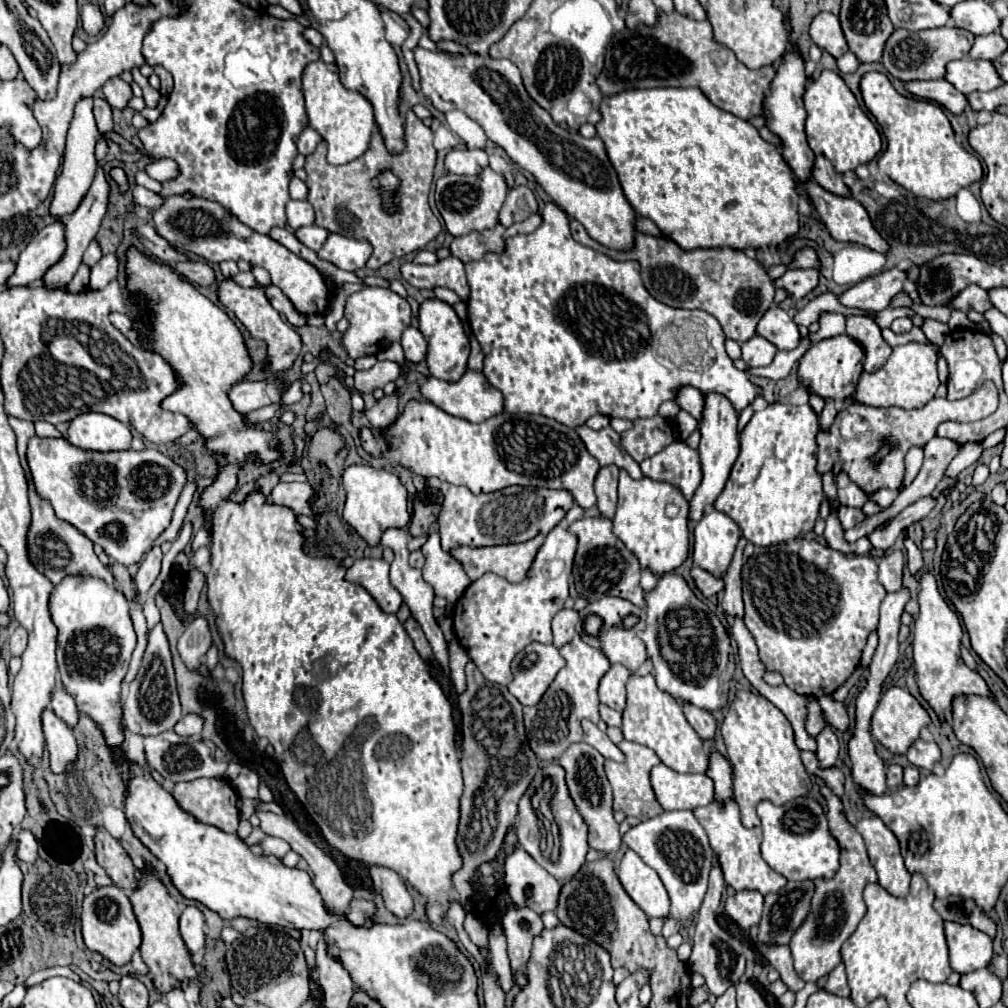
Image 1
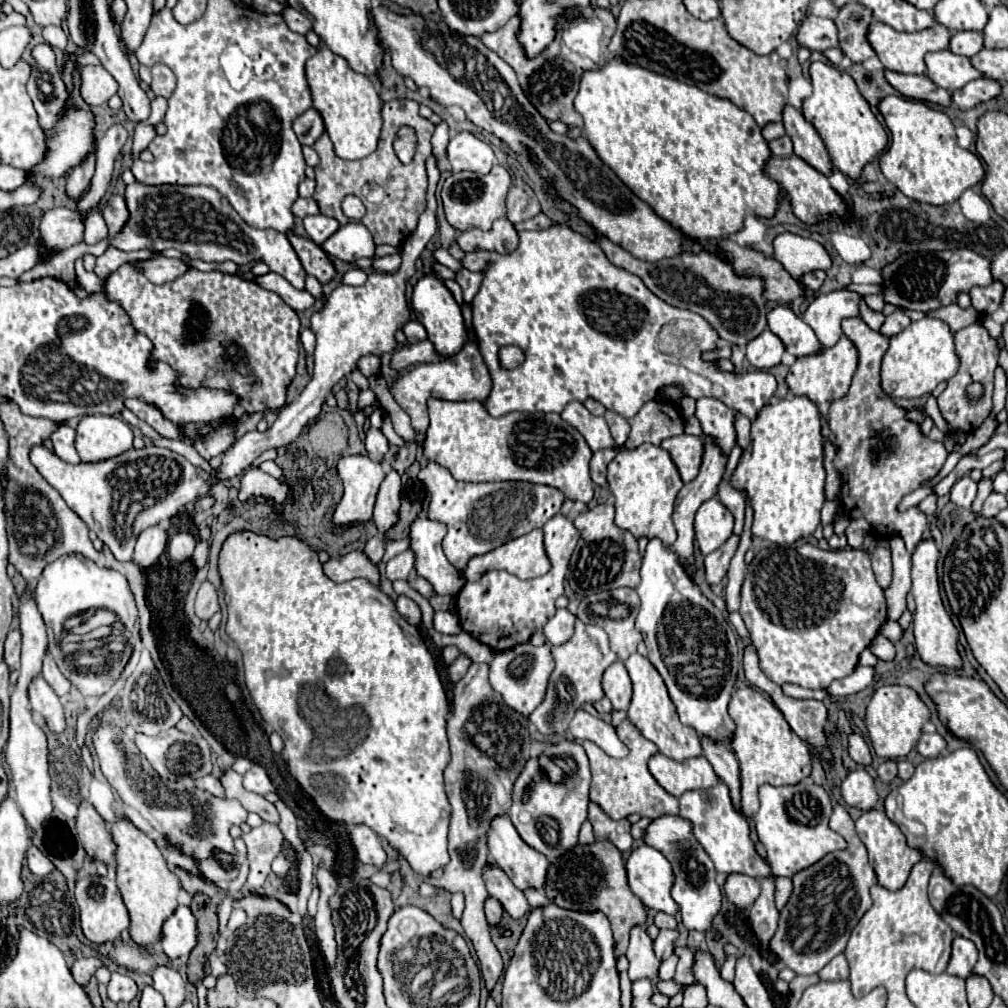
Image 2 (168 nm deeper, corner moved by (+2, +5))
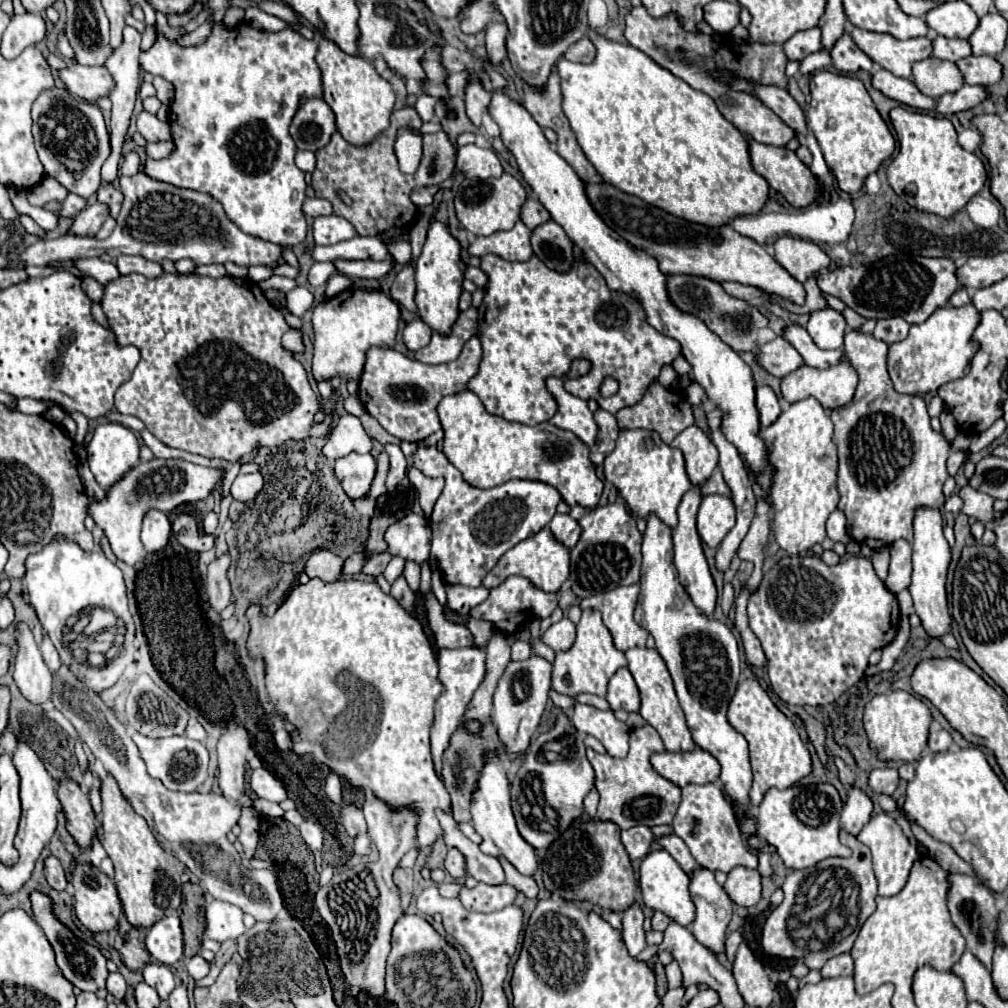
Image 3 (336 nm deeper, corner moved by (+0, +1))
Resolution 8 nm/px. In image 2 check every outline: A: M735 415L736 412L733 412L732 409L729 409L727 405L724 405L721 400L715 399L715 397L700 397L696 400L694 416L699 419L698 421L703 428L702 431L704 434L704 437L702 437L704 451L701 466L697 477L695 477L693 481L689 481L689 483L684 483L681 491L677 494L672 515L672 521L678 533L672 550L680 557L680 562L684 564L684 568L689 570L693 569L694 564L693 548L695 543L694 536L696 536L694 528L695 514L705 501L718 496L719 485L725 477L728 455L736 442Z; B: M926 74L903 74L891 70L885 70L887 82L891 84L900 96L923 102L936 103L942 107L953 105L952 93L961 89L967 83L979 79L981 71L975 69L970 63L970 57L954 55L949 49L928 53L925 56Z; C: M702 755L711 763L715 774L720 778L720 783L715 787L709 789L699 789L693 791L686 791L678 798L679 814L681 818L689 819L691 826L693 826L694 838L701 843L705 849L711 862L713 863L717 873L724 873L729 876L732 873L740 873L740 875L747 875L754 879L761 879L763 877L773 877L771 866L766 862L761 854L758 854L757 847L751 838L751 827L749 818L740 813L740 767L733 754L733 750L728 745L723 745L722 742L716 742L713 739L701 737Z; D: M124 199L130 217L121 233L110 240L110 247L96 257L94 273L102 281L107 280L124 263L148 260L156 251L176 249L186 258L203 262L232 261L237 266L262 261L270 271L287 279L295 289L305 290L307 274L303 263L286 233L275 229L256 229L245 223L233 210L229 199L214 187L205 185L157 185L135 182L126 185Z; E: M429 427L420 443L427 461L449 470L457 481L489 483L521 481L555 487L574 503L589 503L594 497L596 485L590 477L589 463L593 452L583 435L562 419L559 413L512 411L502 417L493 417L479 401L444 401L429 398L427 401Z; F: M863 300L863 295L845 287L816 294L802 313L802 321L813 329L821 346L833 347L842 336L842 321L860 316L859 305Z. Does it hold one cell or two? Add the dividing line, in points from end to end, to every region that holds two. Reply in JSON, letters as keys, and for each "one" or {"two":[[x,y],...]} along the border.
{"A":{"two":[[704,435],[708,434],[721,451],[727,455]]},"B":{"two":[[926,73],[936,84],[951,93]]},"C":{"two":[[720,782],[722,781],[728,787],[732,804],[739,811]]},"D":{"two":[[110,246],[116,246],[128,251],[148,249],[153,252]]},"E":"one","F":"one"}

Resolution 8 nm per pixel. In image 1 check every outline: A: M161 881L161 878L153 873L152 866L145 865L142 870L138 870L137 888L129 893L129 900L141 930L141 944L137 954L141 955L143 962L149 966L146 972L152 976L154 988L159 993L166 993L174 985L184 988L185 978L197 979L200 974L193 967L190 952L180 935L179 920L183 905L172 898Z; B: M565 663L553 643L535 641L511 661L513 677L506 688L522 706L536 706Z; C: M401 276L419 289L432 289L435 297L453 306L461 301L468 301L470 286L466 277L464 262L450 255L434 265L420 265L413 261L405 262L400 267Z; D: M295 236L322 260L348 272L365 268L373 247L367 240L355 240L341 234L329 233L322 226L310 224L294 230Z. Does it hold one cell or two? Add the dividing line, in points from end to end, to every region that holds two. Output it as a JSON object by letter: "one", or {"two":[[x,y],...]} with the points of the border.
{"A":"one","B":"one","C":{"two":[[432,289],[436,286],[449,287],[460,299]]},"D":{"two":[[330,233],[318,249],[318,252]]}}

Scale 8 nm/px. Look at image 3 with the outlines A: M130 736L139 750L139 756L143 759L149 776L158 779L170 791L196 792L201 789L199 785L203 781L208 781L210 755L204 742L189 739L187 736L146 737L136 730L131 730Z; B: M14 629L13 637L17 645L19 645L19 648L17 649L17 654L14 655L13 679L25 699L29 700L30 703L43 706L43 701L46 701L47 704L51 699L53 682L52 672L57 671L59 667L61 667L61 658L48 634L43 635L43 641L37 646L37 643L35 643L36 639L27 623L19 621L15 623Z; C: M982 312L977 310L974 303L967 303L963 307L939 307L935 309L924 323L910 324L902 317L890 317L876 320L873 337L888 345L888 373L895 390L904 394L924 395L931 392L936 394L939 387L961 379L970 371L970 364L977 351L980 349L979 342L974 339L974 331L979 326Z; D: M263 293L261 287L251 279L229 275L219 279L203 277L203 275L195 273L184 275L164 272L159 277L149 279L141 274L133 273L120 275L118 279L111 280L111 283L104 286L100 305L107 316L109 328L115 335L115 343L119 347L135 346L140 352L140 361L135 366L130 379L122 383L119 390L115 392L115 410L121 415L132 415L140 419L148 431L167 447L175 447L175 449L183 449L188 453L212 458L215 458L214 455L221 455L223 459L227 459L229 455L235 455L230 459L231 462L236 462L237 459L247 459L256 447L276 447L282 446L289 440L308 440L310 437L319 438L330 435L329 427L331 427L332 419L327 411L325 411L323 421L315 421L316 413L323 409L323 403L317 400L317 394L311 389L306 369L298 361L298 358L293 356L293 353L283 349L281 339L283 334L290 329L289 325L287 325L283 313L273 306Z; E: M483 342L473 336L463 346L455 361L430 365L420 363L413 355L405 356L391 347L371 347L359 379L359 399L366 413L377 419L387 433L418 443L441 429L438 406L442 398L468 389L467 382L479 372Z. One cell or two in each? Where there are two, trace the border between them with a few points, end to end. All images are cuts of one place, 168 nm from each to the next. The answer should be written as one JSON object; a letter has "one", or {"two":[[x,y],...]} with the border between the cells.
{"A":"one","B":{"two":[[38,646],[44,663],[52,671]]},"C":{"two":[[910,324],[906,337],[897,342],[892,342],[888,346]]},"D":"one","E":"one"}

